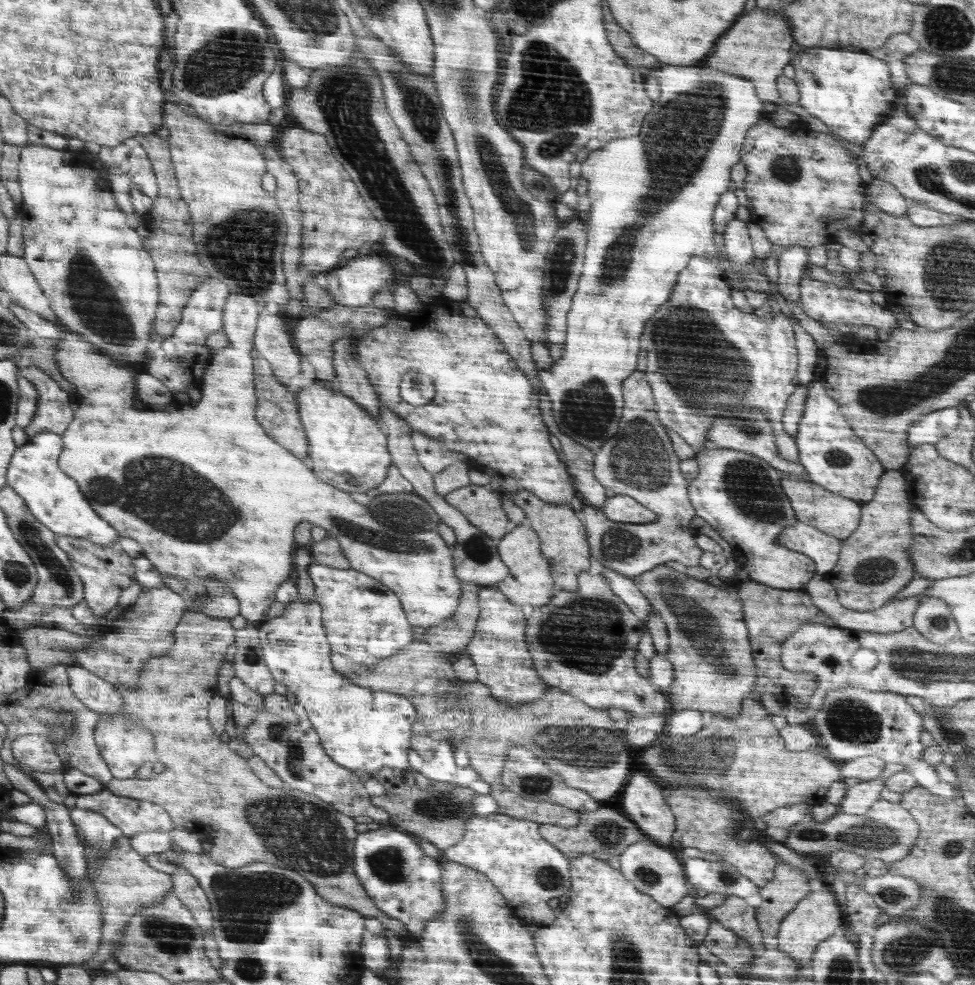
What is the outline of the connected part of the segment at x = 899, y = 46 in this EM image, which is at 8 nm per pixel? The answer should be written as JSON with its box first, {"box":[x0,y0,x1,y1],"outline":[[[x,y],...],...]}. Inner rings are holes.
{"box":[866,33,920,89],"outline":[[[909,33],[893,35],[884,46],[866,52],[869,56],[878,57],[889,65],[892,73],[893,83],[900,89],[912,84],[906,72],[905,60],[907,56],[920,50],[916,42]]]}

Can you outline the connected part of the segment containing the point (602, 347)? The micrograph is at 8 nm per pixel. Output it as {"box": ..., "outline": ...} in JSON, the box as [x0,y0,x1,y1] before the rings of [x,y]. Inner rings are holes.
{"box":[540,64,779,453],"outline":[[[705,64],[692,66],[663,65],[656,68],[652,74],[658,79],[661,95],[654,101],[653,110],[645,116],[638,136],[629,139],[612,140],[595,151],[588,152],[581,158],[581,178],[588,182],[587,195],[590,196],[591,209],[587,222],[587,243],[585,246],[585,259],[579,278],[577,291],[574,293],[570,310],[567,314],[567,332],[564,344],[564,354],[560,360],[546,370],[540,370],[541,384],[547,390],[547,396],[552,402],[552,417],[561,428],[561,432],[572,440],[582,443],[586,448],[595,453],[604,443],[617,434],[620,430],[621,415],[624,412],[625,400],[622,387],[624,381],[629,379],[637,371],[638,353],[641,350],[641,337],[645,333],[645,323],[664,302],[668,302],[668,296],[678,280],[678,272],[686,268],[690,256],[718,256],[719,264],[724,270],[724,275],[733,271],[731,262],[725,255],[720,254],[716,245],[714,234],[713,214],[717,208],[721,194],[724,194],[730,186],[732,168],[740,160],[741,148],[745,144],[750,128],[758,122],[764,114],[779,110],[779,106],[771,100],[762,100],[756,91],[756,85],[746,76],[736,76],[730,72],[722,72],[717,68],[710,68]]]}

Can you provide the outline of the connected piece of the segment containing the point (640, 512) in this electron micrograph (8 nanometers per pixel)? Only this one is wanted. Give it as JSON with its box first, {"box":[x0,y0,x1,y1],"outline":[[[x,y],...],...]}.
{"box":[601,493,657,524],"outline":[[[618,493],[608,497],[601,510],[616,523],[646,524],[657,520],[657,513],[646,505],[640,504],[634,497]]]}

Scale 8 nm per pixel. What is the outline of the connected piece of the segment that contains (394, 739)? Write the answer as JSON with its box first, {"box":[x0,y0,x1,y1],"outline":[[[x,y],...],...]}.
{"box":[258,592,418,774],"outline":[[[298,592],[295,601],[285,605],[287,608],[282,613],[282,617],[262,622],[258,626],[265,663],[269,671],[273,672],[274,680],[286,686],[287,690],[296,696],[297,703],[305,708],[325,752],[342,767],[357,774],[363,772],[376,774],[384,766],[411,772],[413,769],[408,763],[408,750],[412,736],[411,726],[418,715],[413,701],[398,693],[372,691],[370,688],[354,685],[342,676],[341,672],[334,671],[330,662],[332,646],[325,632],[320,603],[314,598],[301,600]]]}

